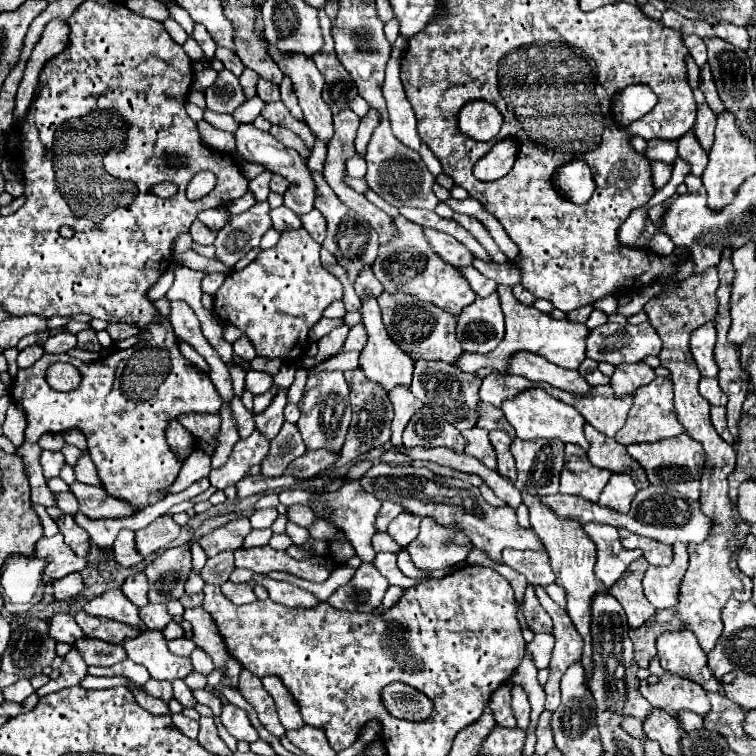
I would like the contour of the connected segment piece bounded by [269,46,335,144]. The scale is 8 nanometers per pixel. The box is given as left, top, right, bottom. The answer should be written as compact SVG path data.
M269 46L269 52L279 64L279 68L283 68L287 76L291 76L307 126L315 132L319 140L329 144L335 130L333 130L331 108L327 108L327 104L321 98L323 84L325 84L323 74L315 68L315 62L307 60L305 56L291 56L291 60L283 60L283 56L275 52L275 48Z

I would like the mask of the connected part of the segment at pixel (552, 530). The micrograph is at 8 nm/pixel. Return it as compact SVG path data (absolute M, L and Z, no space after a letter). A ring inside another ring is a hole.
M523 492L523 504L529 508L529 518L531 518L531 528L535 530L535 534L539 536L539 540L543 542L549 560L551 560L551 568L555 572L555 584L565 588L567 592L567 614L573 620L573 624L577 626L579 634L583 636L585 648L583 648L583 658L581 664L585 668L585 682L591 680L591 672L593 672L593 650L591 650L591 600L595 594L605 592L607 588L601 584L601 580L597 580L597 576L593 574L593 566L597 560L597 552L595 552L595 544L591 542L591 538L583 532L581 524L577 520L559 520L545 504L541 504L541 500L537 496L531 496L527 492Z

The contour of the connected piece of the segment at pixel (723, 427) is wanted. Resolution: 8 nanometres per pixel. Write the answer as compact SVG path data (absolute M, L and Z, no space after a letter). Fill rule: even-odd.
M711 406L711 422L717 430L717 434L727 442L727 444L733 444L735 438L731 436L731 432L727 430L727 418L725 418L725 408L723 406Z

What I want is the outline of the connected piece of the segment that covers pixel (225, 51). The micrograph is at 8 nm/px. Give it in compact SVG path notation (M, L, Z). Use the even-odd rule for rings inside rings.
M217 48L215 58L221 60L223 66L225 66L227 70L231 70L235 76L239 76L239 74L245 70L245 66L243 66L241 60L237 58L237 54L235 54L233 50L229 50L229 48Z

